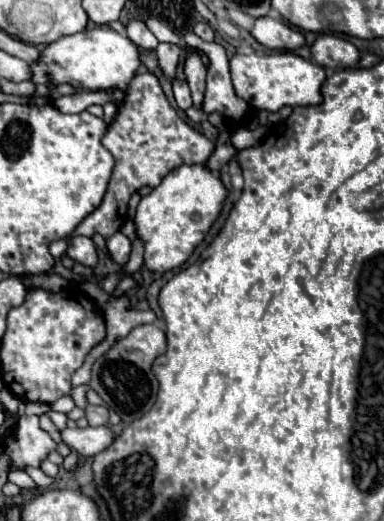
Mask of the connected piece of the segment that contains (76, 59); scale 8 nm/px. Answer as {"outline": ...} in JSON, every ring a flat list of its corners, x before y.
{"outline":[[93,27,73,35,65,35,39,51,39,59,29,63,33,83,41,85,59,85,69,83,77,89,123,89,133,79,139,67,139,53,131,39,119,35,107,27]]}

